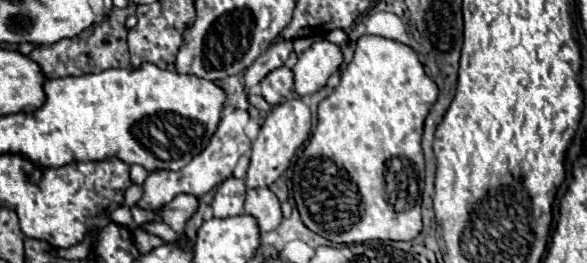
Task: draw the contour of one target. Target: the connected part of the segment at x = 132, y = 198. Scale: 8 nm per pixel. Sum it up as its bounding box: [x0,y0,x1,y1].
[124,184,144,206]

